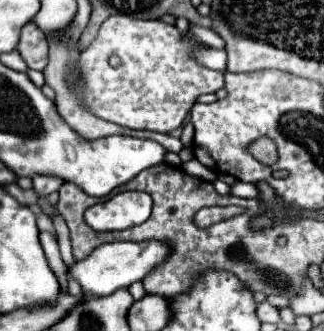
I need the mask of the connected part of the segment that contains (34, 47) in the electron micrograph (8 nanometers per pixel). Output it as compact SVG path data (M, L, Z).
M31 21L23 27L21 31L21 41L19 41L19 55L23 57L23 61L27 63L29 69L35 71L43 71L47 65L47 39L45 33Z

